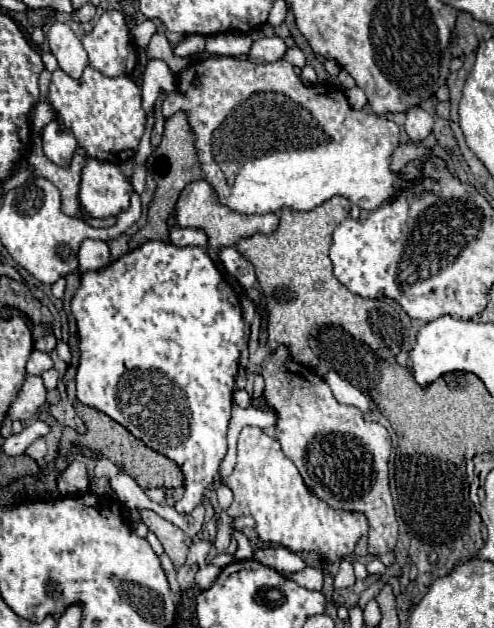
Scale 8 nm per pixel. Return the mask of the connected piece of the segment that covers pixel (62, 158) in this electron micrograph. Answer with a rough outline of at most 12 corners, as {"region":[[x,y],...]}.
{"region":[[58,121],[42,131],[44,155],[68,167],[76,137]]}

